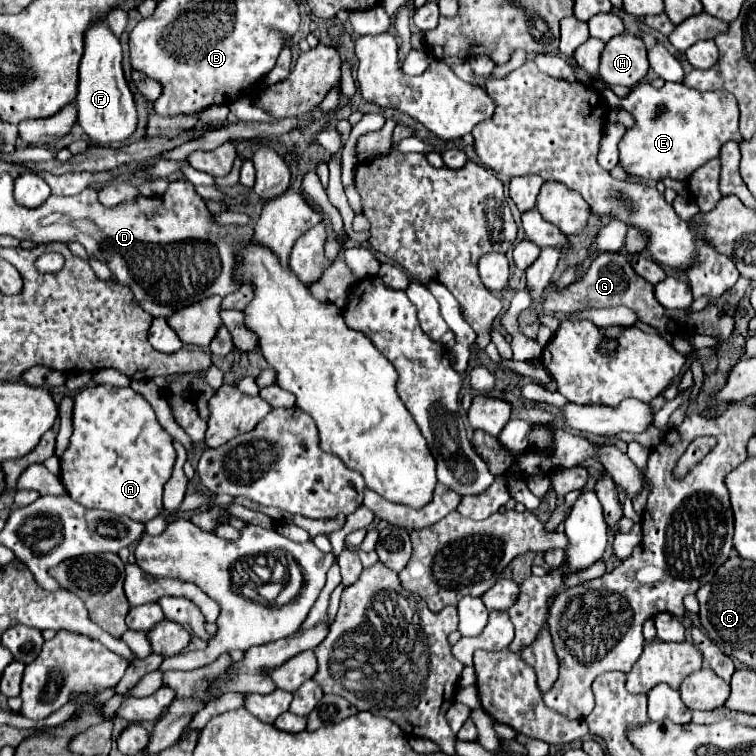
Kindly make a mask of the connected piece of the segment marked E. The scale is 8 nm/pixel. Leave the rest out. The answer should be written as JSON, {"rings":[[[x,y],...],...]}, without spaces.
{"rings":[[[639,83],[623,101],[621,107],[627,109],[635,123],[625,131],[625,135],[619,141],[619,163],[627,175],[637,177],[641,181],[661,181],[665,177],[687,181],[693,171],[697,171],[707,161],[719,157],[721,147],[727,141],[741,141],[739,133],[739,109],[737,101],[731,93],[725,91],[695,91],[681,83],[665,83],[661,89],[651,87],[649,83]]]}

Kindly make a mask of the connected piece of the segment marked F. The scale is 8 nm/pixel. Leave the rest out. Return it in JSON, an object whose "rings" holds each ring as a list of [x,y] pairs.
{"rings":[[[105,21],[93,25],[85,33],[85,53],[79,67],[79,91],[77,91],[77,123],[89,137],[91,145],[111,145],[127,141],[137,127],[137,107],[133,93],[125,81],[121,67],[119,39],[109,33]]]}

